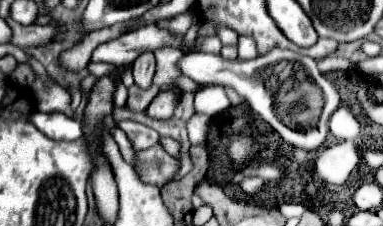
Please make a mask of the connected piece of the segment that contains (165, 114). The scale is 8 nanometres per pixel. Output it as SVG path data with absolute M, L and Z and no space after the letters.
M161 90L153 102L149 104L147 114L151 118L169 118L175 110L175 104L177 104L177 96L169 90Z

